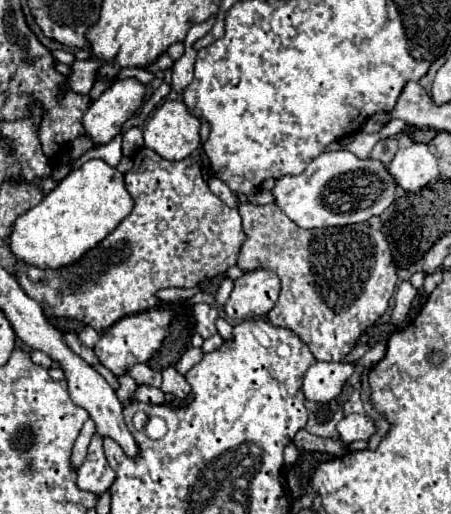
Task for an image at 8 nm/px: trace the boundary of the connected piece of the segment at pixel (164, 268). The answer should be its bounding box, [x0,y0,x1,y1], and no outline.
[17,148,245,332]

